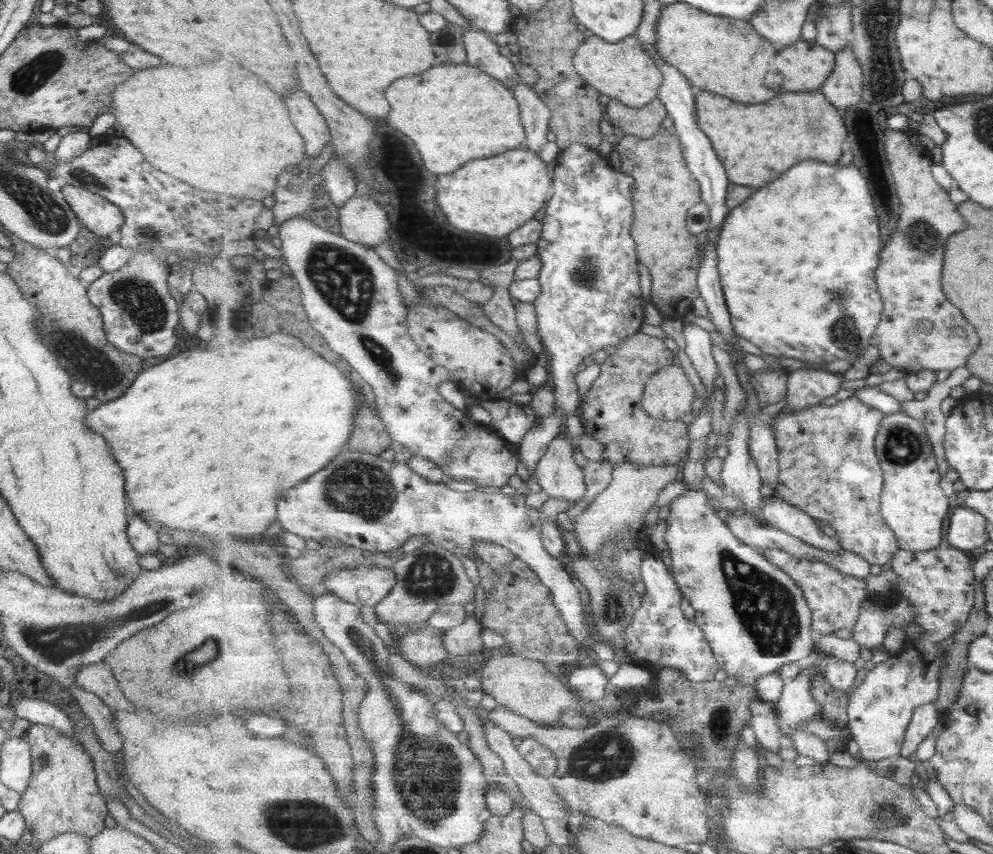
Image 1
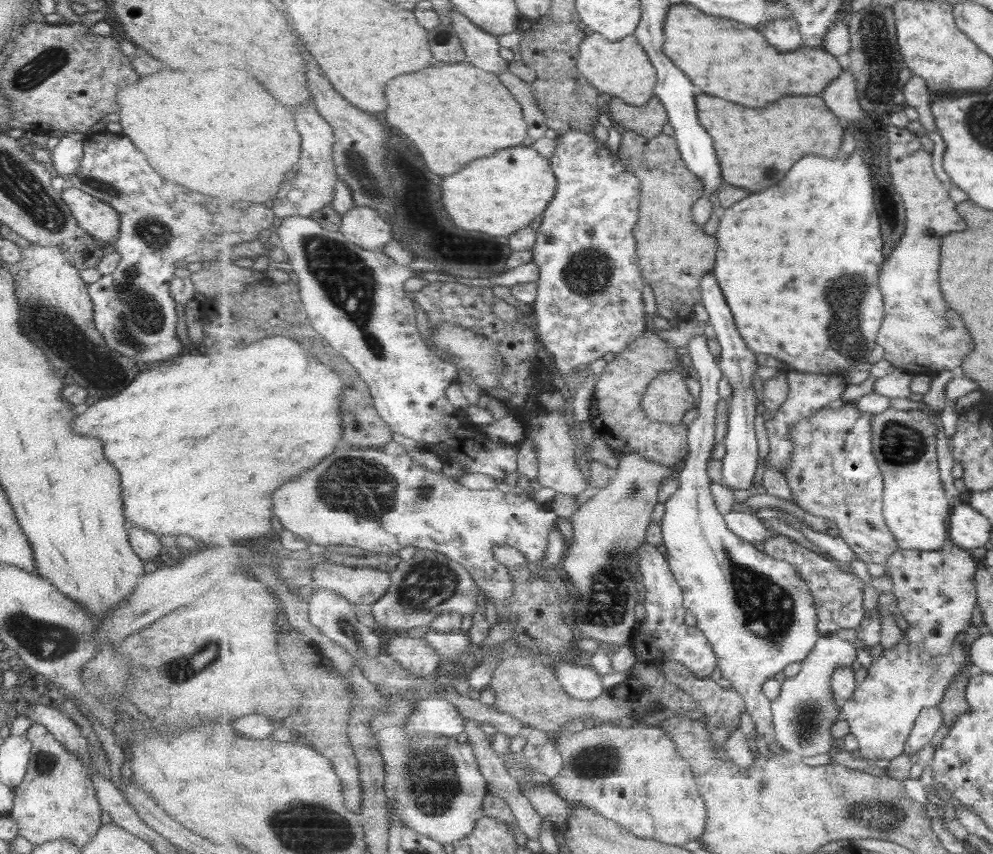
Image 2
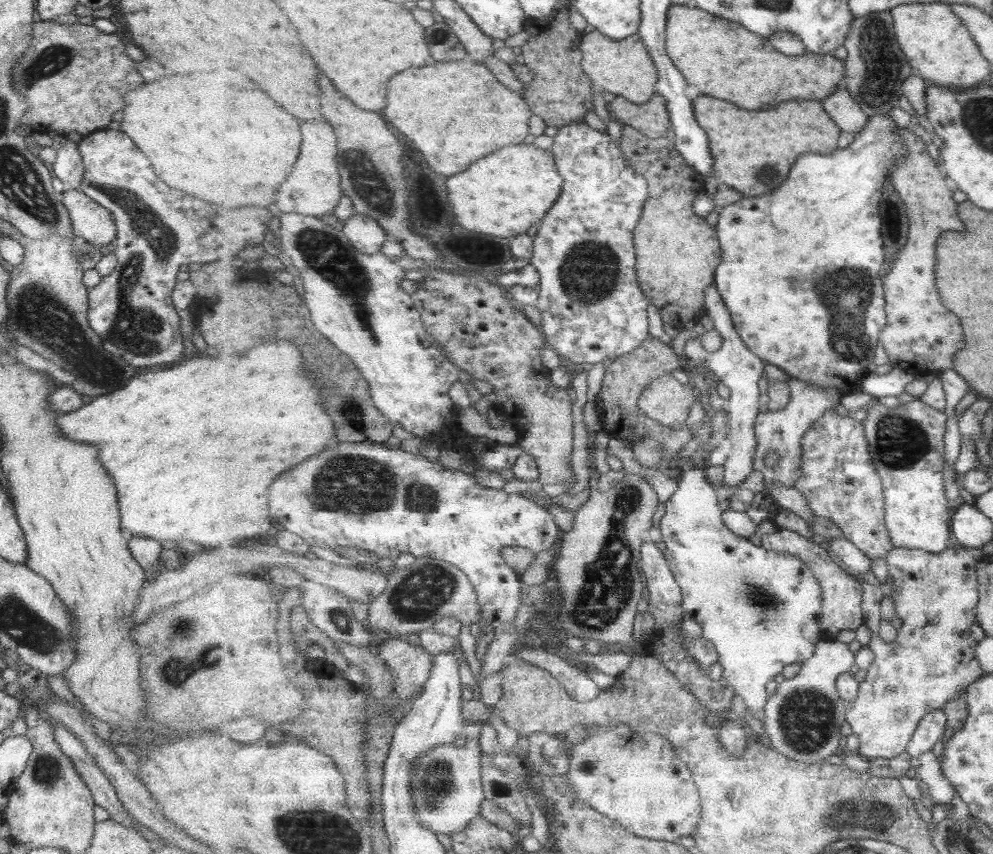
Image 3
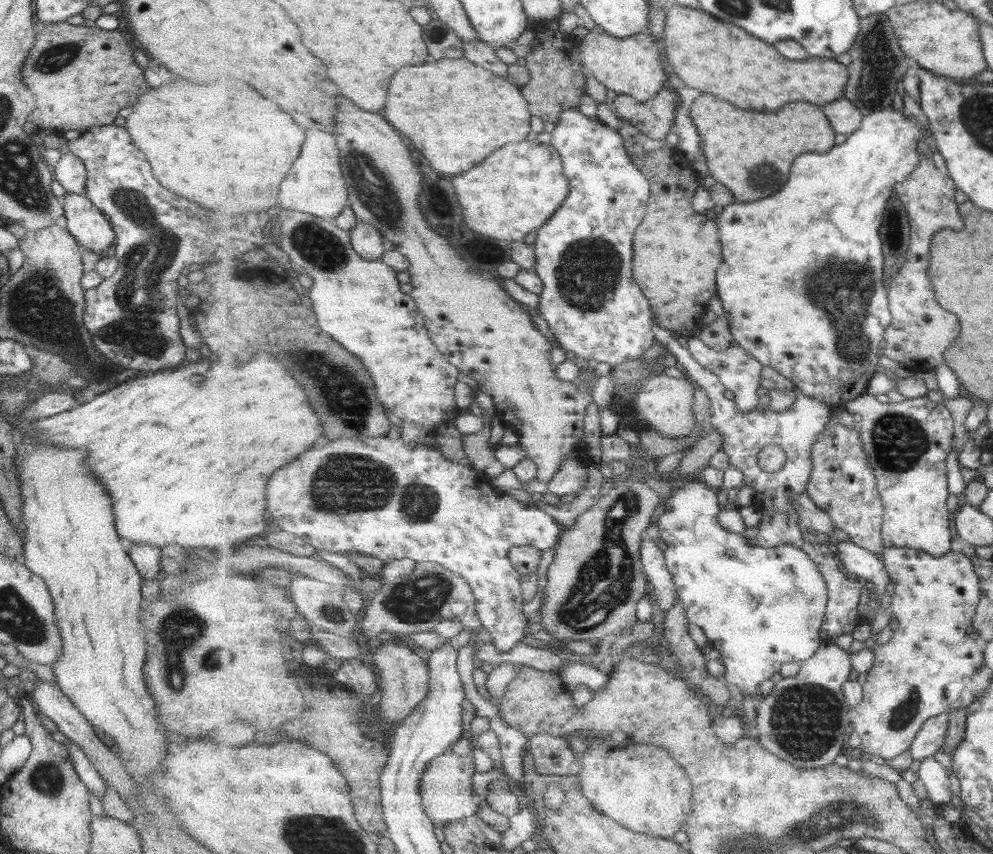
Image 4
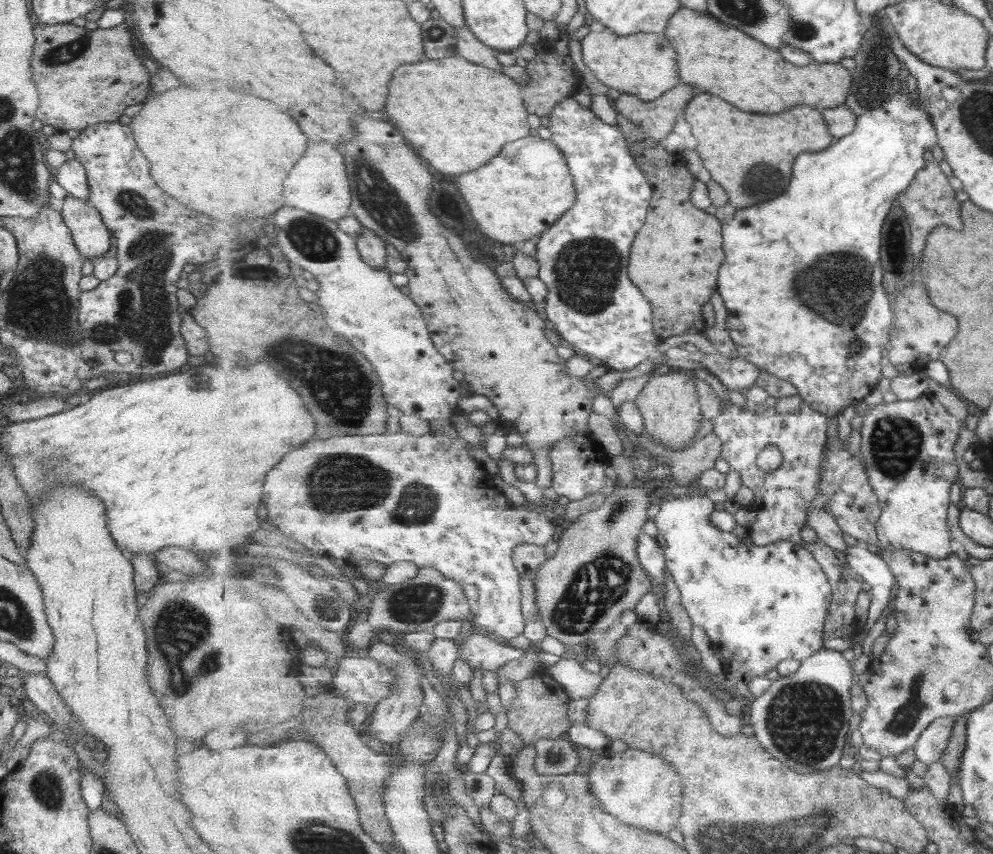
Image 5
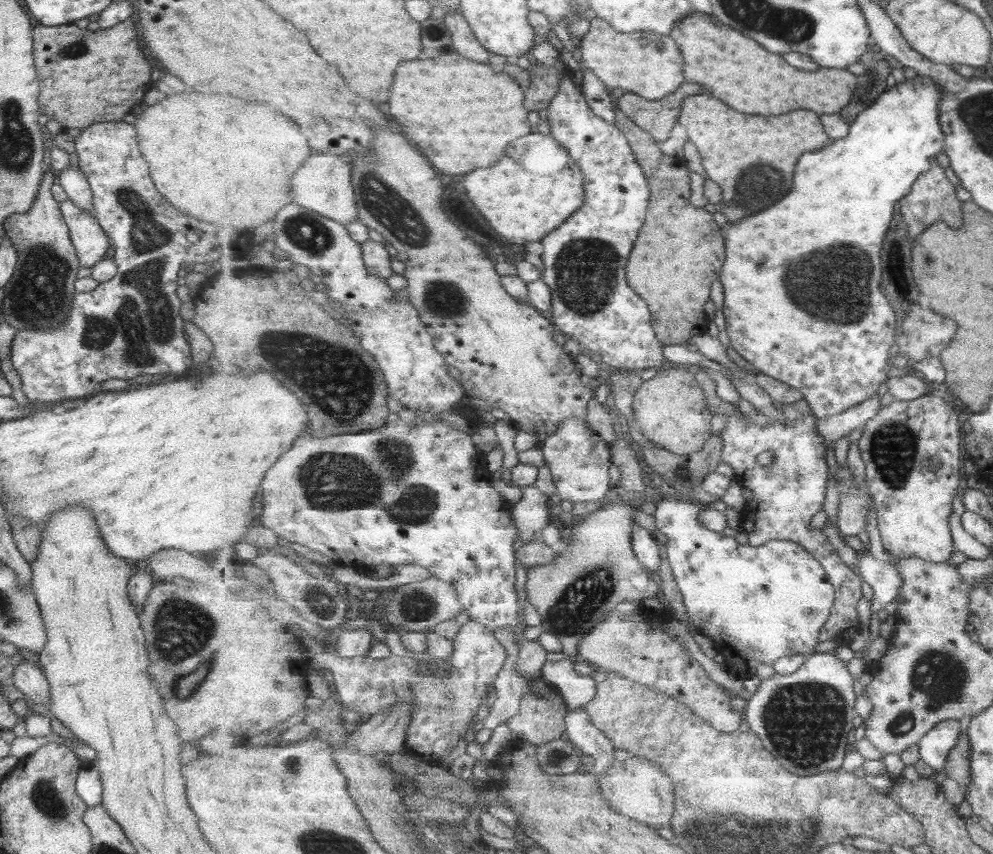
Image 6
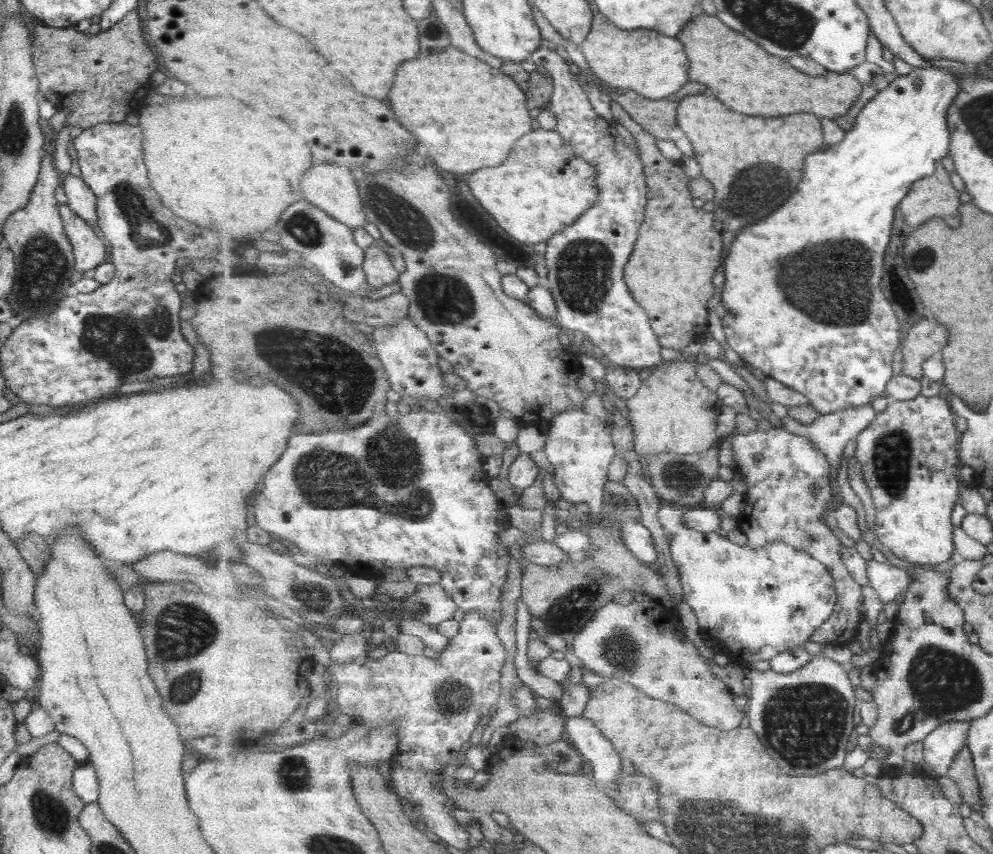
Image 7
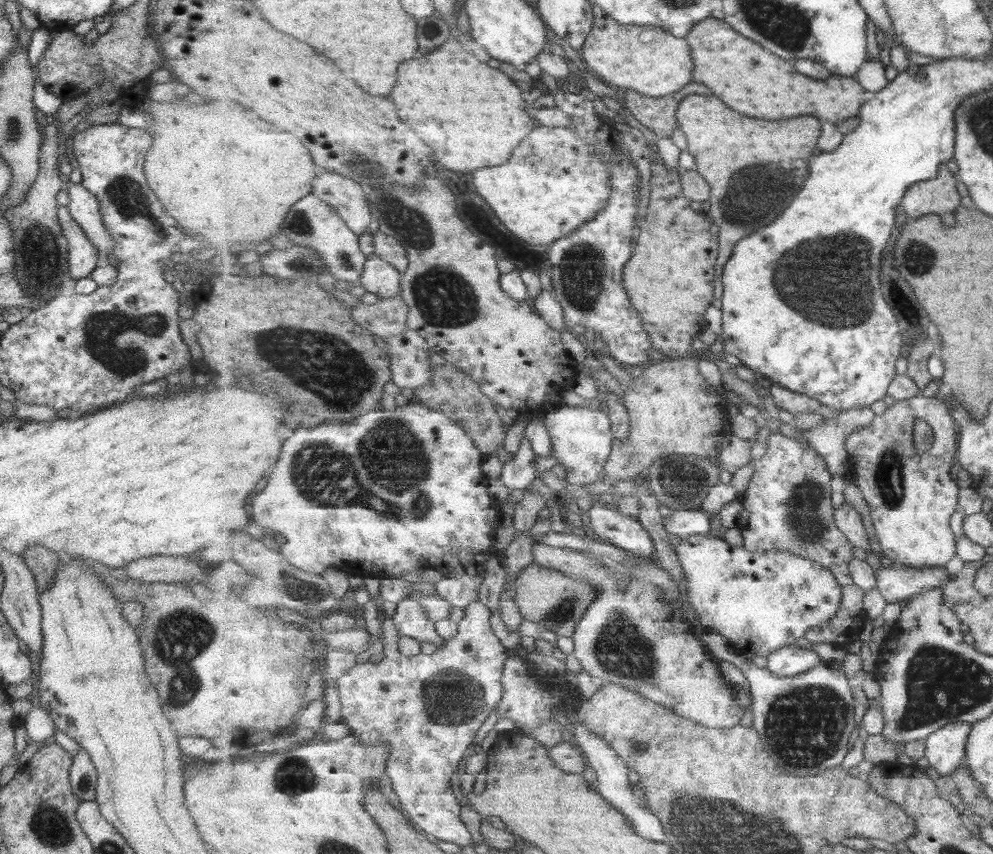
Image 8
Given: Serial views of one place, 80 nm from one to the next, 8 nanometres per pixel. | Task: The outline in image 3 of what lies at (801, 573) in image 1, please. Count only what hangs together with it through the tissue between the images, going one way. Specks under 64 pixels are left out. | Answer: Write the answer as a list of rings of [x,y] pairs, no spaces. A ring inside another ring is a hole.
[[[769,516],[769,522],[760,538],[762,548],[775,552],[789,552],[805,562],[809,572],[815,574],[823,589],[823,638],[835,639],[841,630],[857,630],[859,626],[864,625],[865,618],[861,613],[863,612],[863,608],[861,608],[861,602],[863,602],[861,580],[843,567],[827,545],[818,543],[817,540],[804,538],[801,534],[789,531],[785,527],[773,526],[771,518]]]

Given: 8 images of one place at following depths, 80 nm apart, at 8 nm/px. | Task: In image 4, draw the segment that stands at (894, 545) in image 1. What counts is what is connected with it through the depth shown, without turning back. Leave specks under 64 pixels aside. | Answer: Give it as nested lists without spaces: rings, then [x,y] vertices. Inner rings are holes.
[[[835,412],[829,418],[829,423],[825,425],[825,431],[821,431],[817,435],[817,443],[813,445],[813,453],[811,453],[813,475],[811,475],[805,493],[815,502],[816,506],[829,513],[833,524],[843,530],[849,536],[849,540],[873,554],[882,554],[887,548],[883,542],[882,535],[886,508],[883,506],[883,498],[881,497],[881,493],[879,493],[878,478],[875,477],[875,473],[867,457],[865,446],[863,445],[861,430],[858,425],[849,430],[849,428],[845,428],[839,422],[839,418],[833,420],[832,417],[835,417]]]

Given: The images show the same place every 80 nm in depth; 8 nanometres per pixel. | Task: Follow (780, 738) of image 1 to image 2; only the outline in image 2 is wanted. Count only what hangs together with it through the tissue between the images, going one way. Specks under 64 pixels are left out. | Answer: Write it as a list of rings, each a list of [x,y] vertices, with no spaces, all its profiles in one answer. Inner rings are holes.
[[[703,334],[693,336],[686,345],[692,364],[697,370],[701,391],[697,410],[700,415],[688,425],[690,452],[684,468],[678,473],[681,484],[665,504],[665,513],[659,522],[662,530],[670,570],[684,592],[684,607],[697,618],[697,628],[710,640],[718,658],[721,676],[731,682],[731,687],[745,699],[746,712],[755,724],[757,732],[775,741],[772,702],[765,696],[763,685],[790,664],[802,663],[814,650],[820,630],[818,629],[818,608],[811,587],[804,576],[789,562],[775,560],[764,551],[734,533],[726,523],[724,515],[717,510],[711,494],[711,478],[708,465],[713,449],[717,446],[716,416],[718,410],[719,382],[723,371],[717,357],[709,350],[708,338]]]

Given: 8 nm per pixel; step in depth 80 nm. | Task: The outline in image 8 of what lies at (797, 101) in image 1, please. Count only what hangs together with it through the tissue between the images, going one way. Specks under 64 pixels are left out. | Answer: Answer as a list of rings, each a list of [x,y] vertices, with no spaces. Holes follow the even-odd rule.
[[[713,94],[689,95],[677,110],[680,129],[687,139],[688,152],[696,160],[696,170],[711,187],[708,214],[718,226],[719,256],[716,277],[722,278],[724,264],[742,238],[771,224],[809,178],[809,158],[817,154],[822,120],[805,115],[781,120],[759,120],[731,110]]]

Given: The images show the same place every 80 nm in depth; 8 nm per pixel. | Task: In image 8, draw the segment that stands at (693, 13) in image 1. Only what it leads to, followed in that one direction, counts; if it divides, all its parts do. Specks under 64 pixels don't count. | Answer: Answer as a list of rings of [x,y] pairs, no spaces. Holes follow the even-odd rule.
[[[710,17],[702,20],[696,24],[686,39],[690,42],[695,63],[694,82],[703,82],[725,104],[731,104],[731,108],[735,108],[737,112],[743,112],[747,116],[779,120],[779,118],[789,119],[811,115],[820,120],[824,119],[832,124],[838,124],[851,118],[858,119],[862,106],[870,97],[869,91],[855,77],[831,75],[826,80],[813,80],[813,78],[797,72],[787,60],[775,56],[773,52],[765,50],[761,44],[743,36],[724,19]]]

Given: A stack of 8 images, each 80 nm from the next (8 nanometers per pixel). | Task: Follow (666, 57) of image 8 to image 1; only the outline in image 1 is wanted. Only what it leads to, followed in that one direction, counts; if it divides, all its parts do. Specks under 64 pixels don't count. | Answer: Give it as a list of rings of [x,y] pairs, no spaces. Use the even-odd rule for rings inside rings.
[[[593,34],[578,48],[574,66],[576,72],[600,93],[611,99],[619,99],[631,108],[645,107],[653,99],[657,99],[664,80],[662,70],[636,35],[618,43],[610,43]]]

